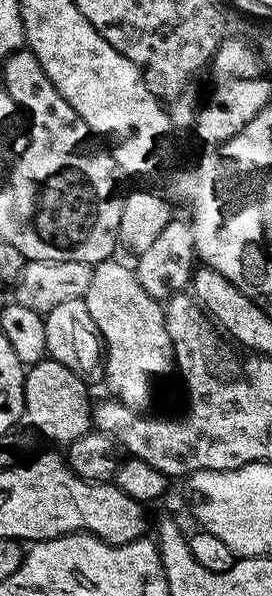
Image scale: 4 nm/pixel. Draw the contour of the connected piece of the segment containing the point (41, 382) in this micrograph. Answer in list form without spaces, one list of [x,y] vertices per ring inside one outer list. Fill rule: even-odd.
[[[51,358],[39,360],[24,373],[24,416],[27,423],[56,446],[67,446],[82,434],[93,431],[92,409],[94,400],[88,397],[85,377],[79,372],[62,366],[62,362]]]

